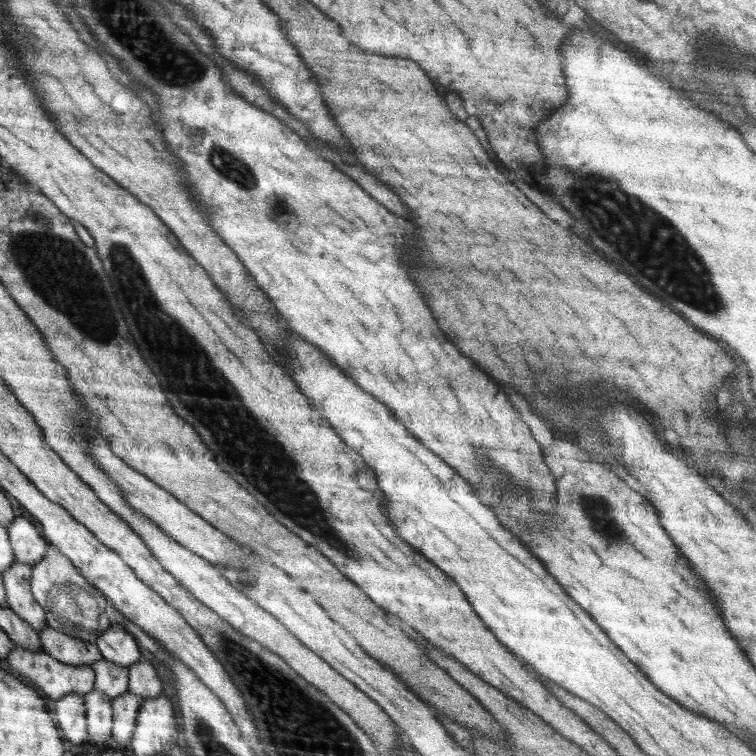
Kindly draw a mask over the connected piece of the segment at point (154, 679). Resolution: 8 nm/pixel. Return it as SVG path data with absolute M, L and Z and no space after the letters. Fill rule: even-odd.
M143 656L136 664L129 666L128 691L142 699L156 699L162 695L162 682L154 666Z

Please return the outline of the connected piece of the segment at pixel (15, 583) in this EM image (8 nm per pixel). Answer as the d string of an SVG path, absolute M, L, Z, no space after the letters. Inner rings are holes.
M15 560L15 564L12 564L2 576L6 585L7 606L36 633L40 634L47 626L46 612L32 595L31 568Z

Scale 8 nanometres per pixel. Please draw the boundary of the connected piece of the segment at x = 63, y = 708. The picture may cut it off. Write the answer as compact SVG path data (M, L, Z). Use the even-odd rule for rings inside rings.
M68 694L53 704L58 728L72 746L78 748L88 741L87 716L82 695Z

